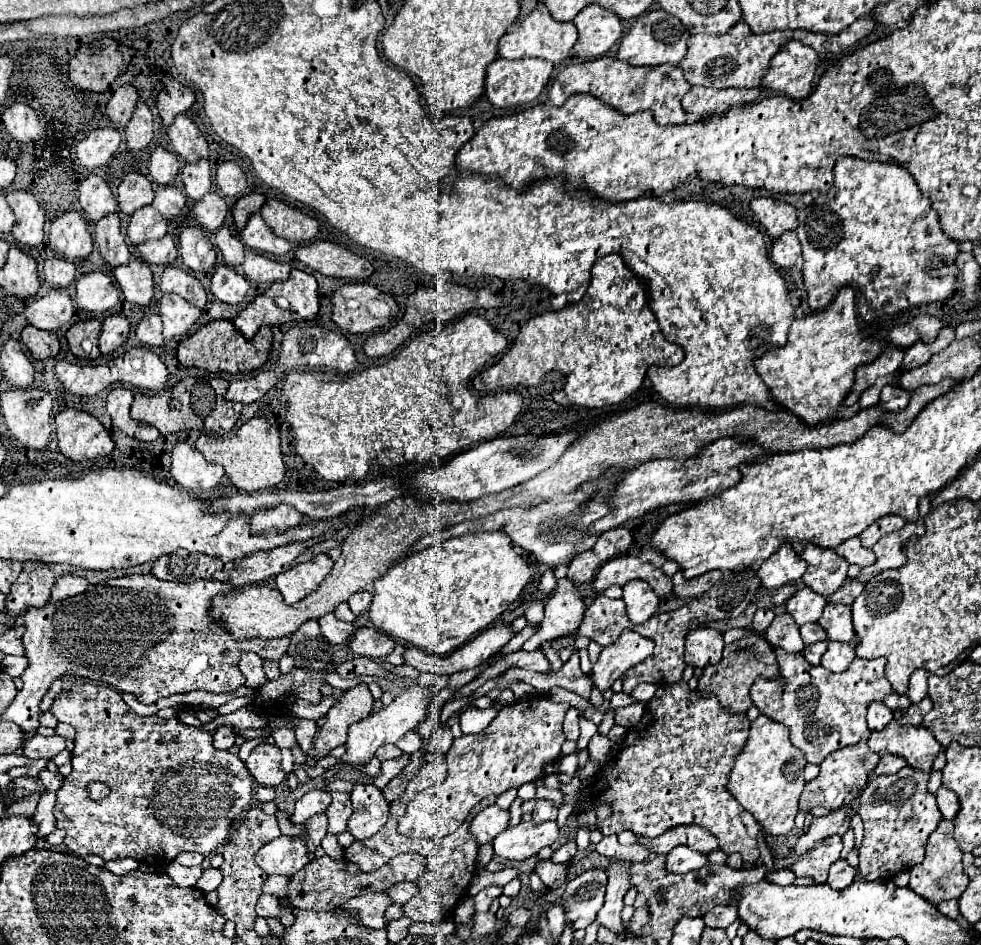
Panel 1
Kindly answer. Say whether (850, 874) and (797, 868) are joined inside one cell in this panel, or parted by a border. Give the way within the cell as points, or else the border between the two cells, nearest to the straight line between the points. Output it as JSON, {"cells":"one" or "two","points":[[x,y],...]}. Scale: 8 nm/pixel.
{"cells":"two","points":[[826,884],[830,867],[834,863],[836,863],[838,859],[841,859]]}

